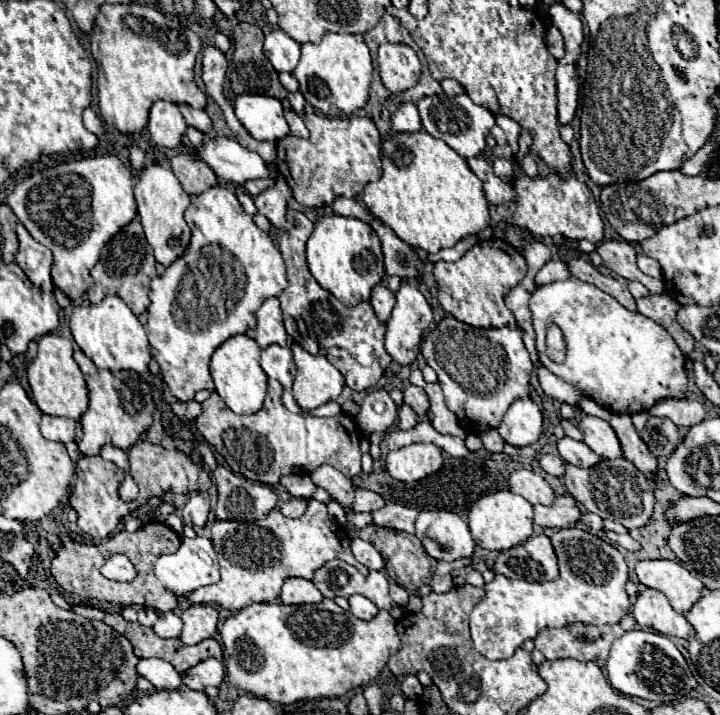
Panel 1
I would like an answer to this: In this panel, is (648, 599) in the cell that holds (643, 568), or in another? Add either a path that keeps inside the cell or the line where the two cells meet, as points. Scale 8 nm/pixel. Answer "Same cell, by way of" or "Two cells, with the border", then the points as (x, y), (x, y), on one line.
Two cells, with the border (642, 588), (647, 587), (654, 588), (655, 590), (660, 590), (669, 599), (671, 606), (677, 612), (680, 612), (681, 614), (685, 615)

